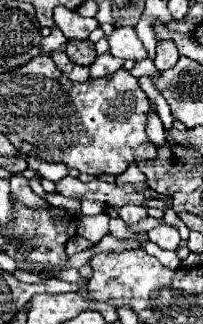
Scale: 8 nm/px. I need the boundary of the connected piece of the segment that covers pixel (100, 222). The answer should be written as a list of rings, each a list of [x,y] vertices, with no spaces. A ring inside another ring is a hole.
[[[104,212],[96,216],[78,216],[78,236],[96,244],[106,234],[108,234],[108,218]]]

